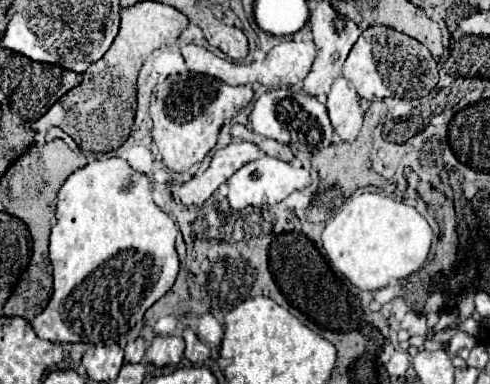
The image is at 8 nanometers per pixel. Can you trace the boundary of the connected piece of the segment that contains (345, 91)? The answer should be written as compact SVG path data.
M337 78L333 82L329 100L327 100L327 110L329 110L331 124L335 132L339 134L339 138L345 142L355 140L361 130L363 112L359 108L355 86L347 78Z

